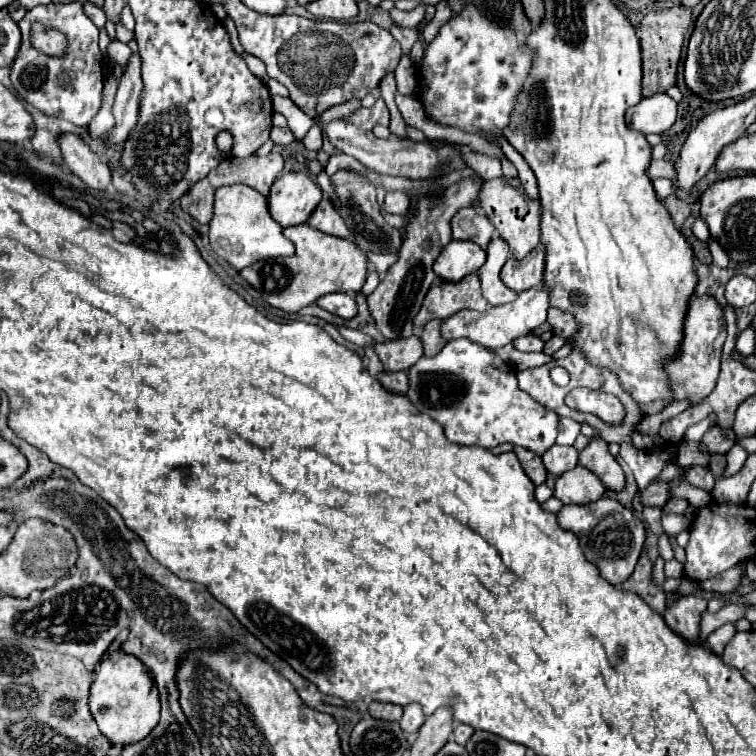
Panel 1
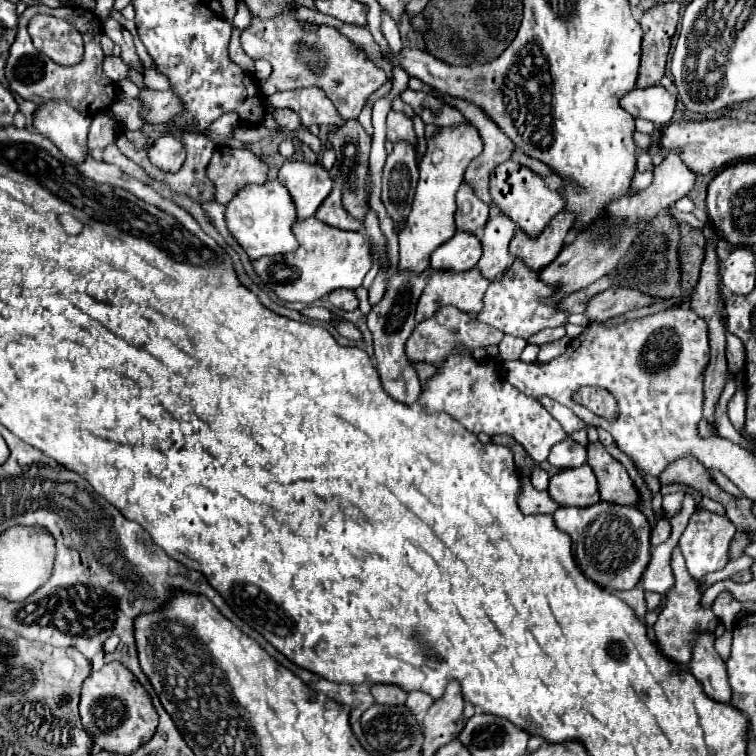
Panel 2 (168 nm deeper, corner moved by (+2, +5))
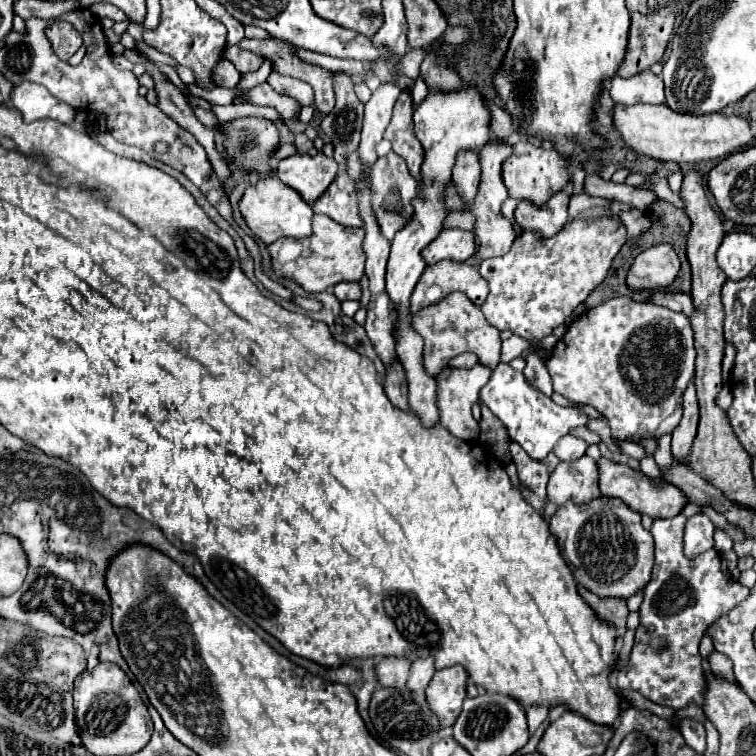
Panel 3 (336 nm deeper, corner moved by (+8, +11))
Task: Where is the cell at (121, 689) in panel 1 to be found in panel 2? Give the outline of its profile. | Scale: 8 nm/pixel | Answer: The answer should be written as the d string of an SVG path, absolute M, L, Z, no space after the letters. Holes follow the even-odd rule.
M117 662L105 664L101 672L91 672L83 682L79 714L91 740L111 754L133 754L141 744L149 742L157 730L157 712L151 704L151 696L139 682L135 682L135 676Z

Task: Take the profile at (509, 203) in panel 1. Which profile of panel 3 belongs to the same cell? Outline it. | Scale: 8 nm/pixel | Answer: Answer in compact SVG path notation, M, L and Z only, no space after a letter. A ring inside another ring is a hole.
M521 138L519 142L513 144L513 154L503 164L503 180L511 198L529 200L531 204L541 206L553 194L557 194L557 190L561 192L569 184L569 174L565 170L565 160L553 148L543 150Z

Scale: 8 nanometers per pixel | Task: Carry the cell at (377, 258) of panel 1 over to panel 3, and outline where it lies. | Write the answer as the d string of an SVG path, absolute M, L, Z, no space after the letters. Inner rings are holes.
M421 76L415 80L415 86L413 86L413 90L411 90L411 98L413 98L413 106L417 106L425 96L427 96L427 86L423 84L423 80L421 80Z

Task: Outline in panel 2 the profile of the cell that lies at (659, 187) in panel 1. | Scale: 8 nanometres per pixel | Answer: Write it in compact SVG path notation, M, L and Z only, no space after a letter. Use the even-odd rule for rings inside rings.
M635 172L633 184L631 184L633 192L637 192L637 190L643 190L645 186L649 186L649 184L651 184L651 178L653 178L653 172Z

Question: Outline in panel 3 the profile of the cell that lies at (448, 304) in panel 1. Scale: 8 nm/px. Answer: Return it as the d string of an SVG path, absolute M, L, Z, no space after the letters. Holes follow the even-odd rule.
M443 260L425 268L411 294L411 314L431 304L429 300L425 300L425 290L433 284L441 288L443 296L451 292L463 292L477 306L481 306L487 298L487 280L481 278L477 268L473 268L469 262L455 264L453 260Z

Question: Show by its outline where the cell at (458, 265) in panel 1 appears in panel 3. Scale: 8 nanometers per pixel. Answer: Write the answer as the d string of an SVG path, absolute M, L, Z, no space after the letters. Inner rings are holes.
M443 228L441 234L421 252L421 256L429 266L439 260L465 262L473 254L475 254L473 232L459 230L459 228Z

